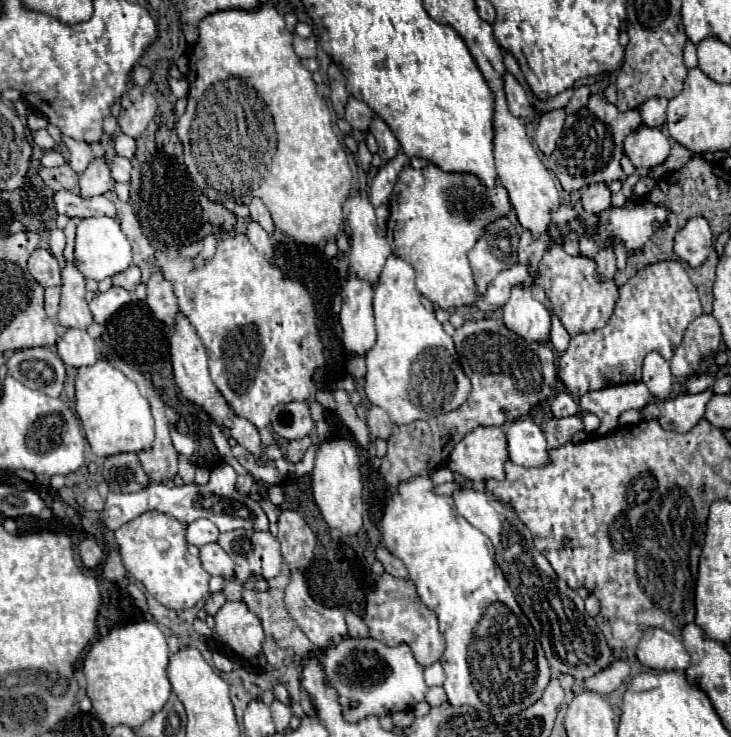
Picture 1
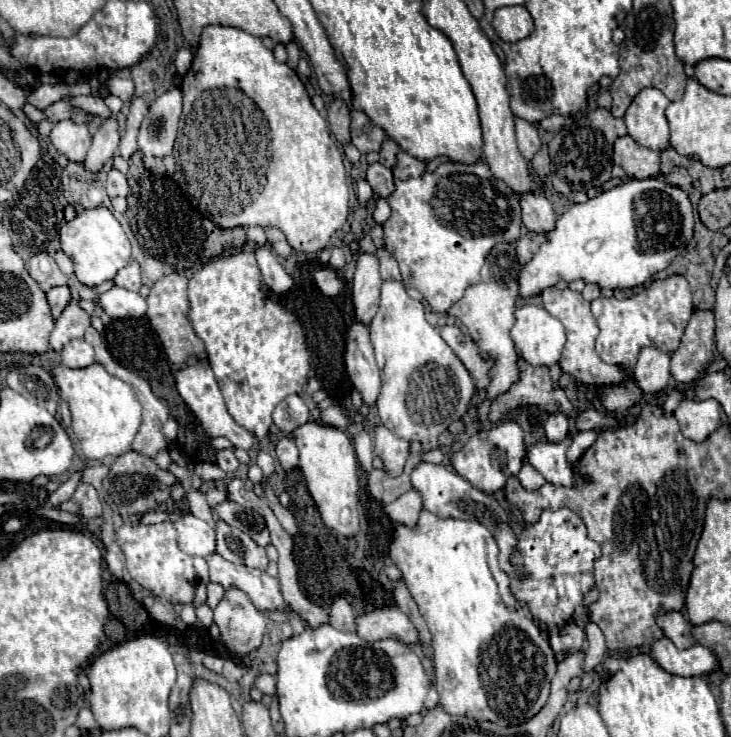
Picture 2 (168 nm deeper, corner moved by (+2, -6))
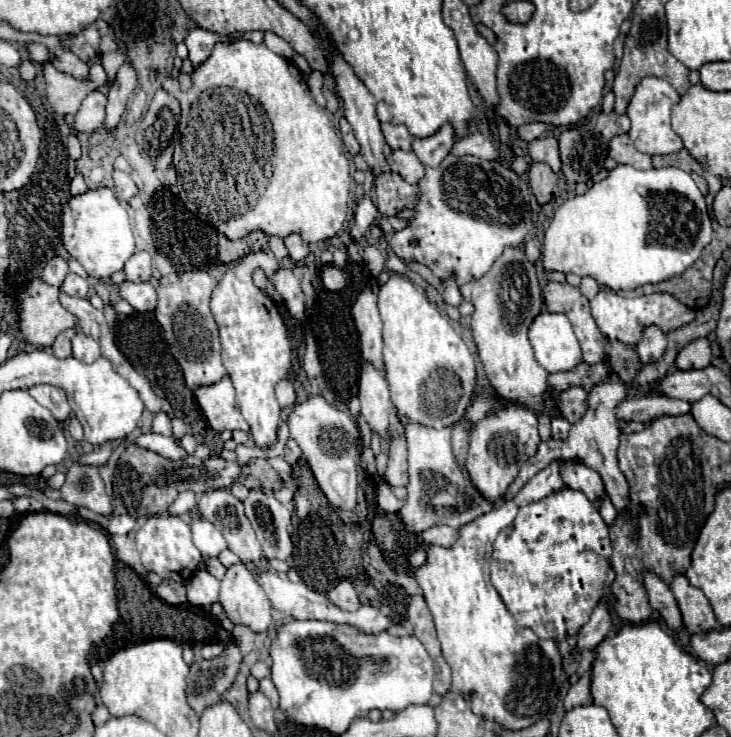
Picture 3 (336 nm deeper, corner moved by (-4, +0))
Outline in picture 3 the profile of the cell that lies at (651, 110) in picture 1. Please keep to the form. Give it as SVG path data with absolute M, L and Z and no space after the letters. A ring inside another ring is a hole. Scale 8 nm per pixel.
M643 77L639 85L635 87L635 93L629 101L627 107L627 117L631 119L631 129L629 137L633 145L647 155L667 155L667 153L677 153L683 149L681 137L671 129L671 109L673 105L679 103L679 93L663 79L659 77Z

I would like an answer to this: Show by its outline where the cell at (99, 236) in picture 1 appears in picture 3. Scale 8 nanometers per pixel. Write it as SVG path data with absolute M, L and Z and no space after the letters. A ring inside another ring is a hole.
M109 187L89 189L69 199L69 203L63 206L61 241L69 255L75 257L93 279L107 279L111 277L111 273L121 271L131 253L135 253L127 209Z

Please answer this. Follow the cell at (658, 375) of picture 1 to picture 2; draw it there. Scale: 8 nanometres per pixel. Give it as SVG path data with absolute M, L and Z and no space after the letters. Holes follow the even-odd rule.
M645 347L639 353L633 377L637 385L647 395L657 395L667 387L669 381L669 355L657 351L655 347Z

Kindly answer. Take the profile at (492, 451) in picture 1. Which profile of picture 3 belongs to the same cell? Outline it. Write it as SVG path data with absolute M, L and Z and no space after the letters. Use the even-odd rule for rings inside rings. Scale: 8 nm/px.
M477 395L473 401L489 401L489 403L477 403L467 411L471 433L469 433L469 451L467 451L465 469L469 473L473 487L487 501L495 503L505 495L507 487L515 481L521 465L535 455L537 445L541 443L537 433L537 417L529 409L515 403L507 403L501 409L495 409L499 401L497 397Z

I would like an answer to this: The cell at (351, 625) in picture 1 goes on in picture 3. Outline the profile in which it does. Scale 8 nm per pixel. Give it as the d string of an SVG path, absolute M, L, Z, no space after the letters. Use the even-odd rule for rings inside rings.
M347 579L339 581L327 595L329 595L329 601L331 601L333 605L337 605L339 609L343 609L343 611L355 611L355 609L361 605L359 599L357 599L355 587L353 587L351 581L347 581Z

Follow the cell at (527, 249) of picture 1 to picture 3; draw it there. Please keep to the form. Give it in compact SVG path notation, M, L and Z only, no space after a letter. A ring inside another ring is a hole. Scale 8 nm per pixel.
M531 237L527 243L525 243L525 255L531 263L537 263L541 259L541 241L537 237Z

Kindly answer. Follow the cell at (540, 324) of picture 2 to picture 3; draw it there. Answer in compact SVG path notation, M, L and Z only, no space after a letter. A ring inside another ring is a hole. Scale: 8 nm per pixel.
M543 311L529 329L535 359L549 373L571 371L583 363L579 341L565 315Z

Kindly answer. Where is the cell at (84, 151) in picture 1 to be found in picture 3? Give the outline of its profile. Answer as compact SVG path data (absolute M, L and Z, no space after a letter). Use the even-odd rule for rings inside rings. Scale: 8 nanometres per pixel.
M99 89L91 91L83 103L81 109L75 113L75 131L95 131L103 125L105 121L105 105L107 105L107 95Z

